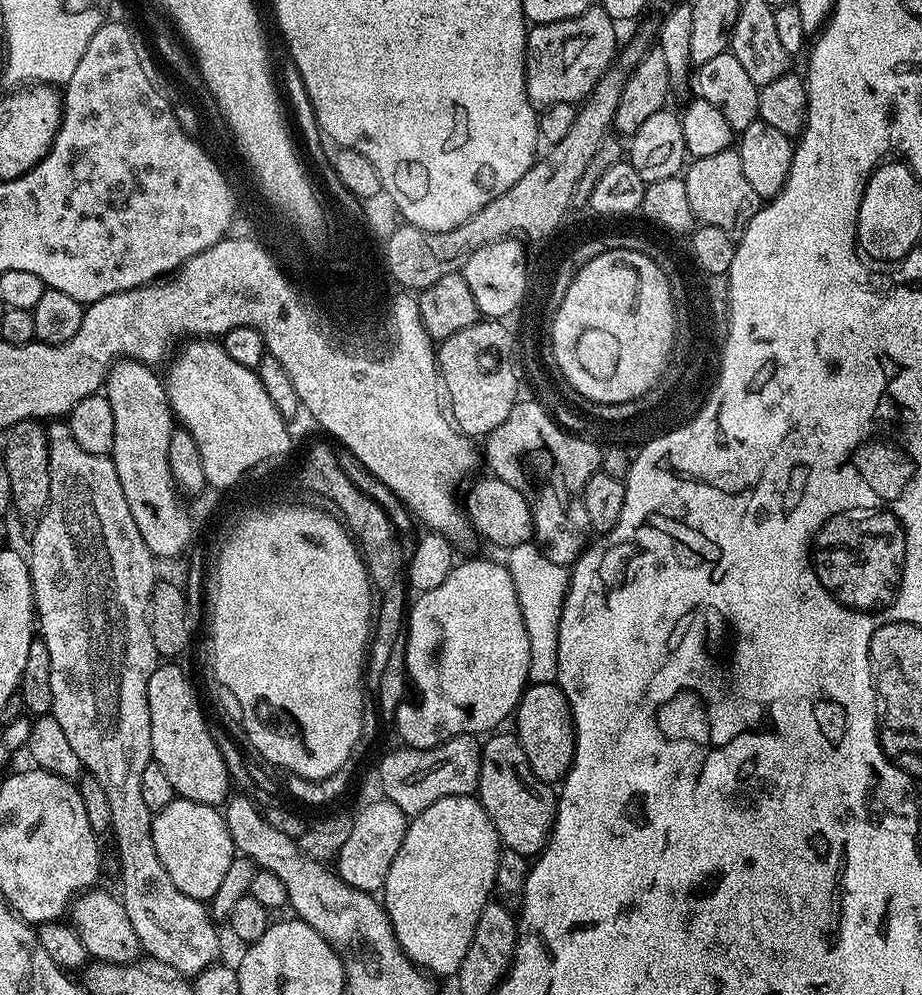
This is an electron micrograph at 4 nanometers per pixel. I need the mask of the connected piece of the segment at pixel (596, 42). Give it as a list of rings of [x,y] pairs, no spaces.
[[[599,6],[590,7],[582,14],[566,18],[562,22],[532,24],[528,30],[528,53],[524,56],[526,90],[532,107],[543,110],[558,102],[579,105],[584,101],[597,82],[604,77],[605,72],[612,67],[618,54],[616,28],[617,21],[612,20],[610,14],[606,14],[606,10]]]

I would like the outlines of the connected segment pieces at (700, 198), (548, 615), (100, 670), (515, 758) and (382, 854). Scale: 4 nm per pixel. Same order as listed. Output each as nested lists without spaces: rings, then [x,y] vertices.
[[[735,147],[722,150],[722,154],[693,159],[683,169],[682,179],[690,198],[690,210],[694,210],[700,224],[718,226],[718,230],[739,234],[762,207],[759,194],[751,188],[742,170],[742,158]]]
[[[535,543],[519,544],[507,549],[506,567],[514,582],[514,590],[518,594],[518,606],[522,606],[522,622],[526,622],[526,638],[530,638],[530,670],[529,681],[533,684],[555,684],[558,670],[558,626],[564,605],[564,595],[568,592],[569,569],[558,562],[550,562],[546,554],[542,554]]]
[[[52,422],[46,428],[48,435],[50,496],[49,504],[42,514],[42,520],[30,541],[32,553],[27,553],[28,572],[32,575],[32,597],[36,602],[35,615],[38,617],[38,632],[44,641],[46,650],[50,650],[50,694],[52,695],[52,711],[50,715],[66,730],[66,739],[70,741],[74,754],[78,754],[81,765],[101,783],[106,792],[107,801],[110,802],[111,835],[114,834],[114,842],[118,850],[118,864],[120,866],[120,880],[122,882],[122,893],[120,899],[126,910],[130,924],[138,935],[143,953],[151,959],[166,962],[168,966],[174,967],[184,976],[194,978],[202,970],[217,961],[220,950],[220,940],[216,932],[217,925],[211,918],[207,905],[200,900],[190,898],[184,894],[170,881],[166,868],[158,859],[153,840],[153,813],[149,810],[145,800],[142,798],[142,770],[153,763],[152,743],[150,742],[150,706],[148,705],[148,683],[150,674],[158,667],[158,653],[154,646],[154,638],[150,634],[148,625],[148,609],[152,603],[152,591],[158,583],[156,576],[157,561],[152,551],[142,542],[142,534],[138,534],[138,522],[134,522],[134,514],[130,514],[130,506],[126,506],[126,494],[122,494],[122,482],[118,482],[118,470],[114,470],[114,462],[111,455],[99,456],[90,454],[74,442],[74,434],[70,434],[67,423]]]
[[[497,731],[485,739],[488,741],[483,741],[478,799],[490,822],[494,822],[494,830],[498,830],[501,845],[532,858],[544,849],[548,835],[552,833],[552,824],[556,821],[557,793],[553,785],[542,783],[534,770],[530,770],[526,754],[515,735],[511,731],[504,731]]]
[[[386,798],[379,799],[370,801],[360,813],[355,813],[350,838],[346,838],[346,846],[342,846],[334,864],[334,871],[342,878],[342,882],[346,882],[354,890],[362,890],[369,894],[379,893],[383,889],[386,874],[390,874],[390,862],[394,862],[394,854],[398,854],[399,848],[402,847],[402,838],[406,838],[410,819],[405,812],[398,810],[398,806],[394,806],[394,802]]]

